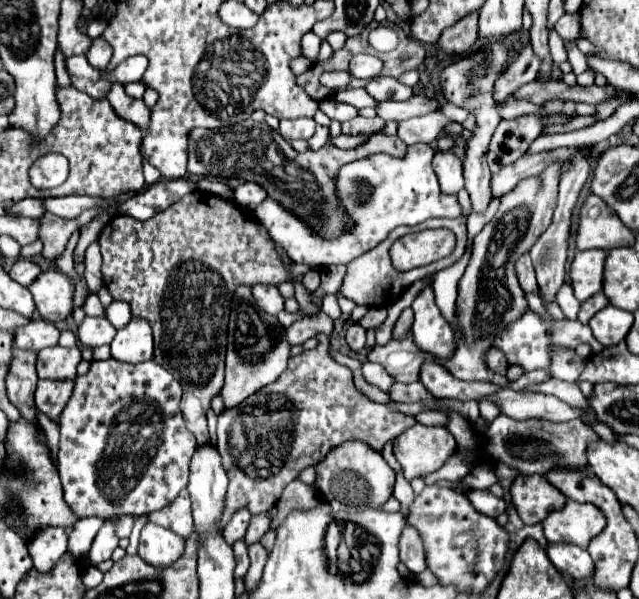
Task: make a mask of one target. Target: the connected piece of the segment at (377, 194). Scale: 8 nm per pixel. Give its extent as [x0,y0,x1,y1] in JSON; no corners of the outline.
[254,143,462,267]

